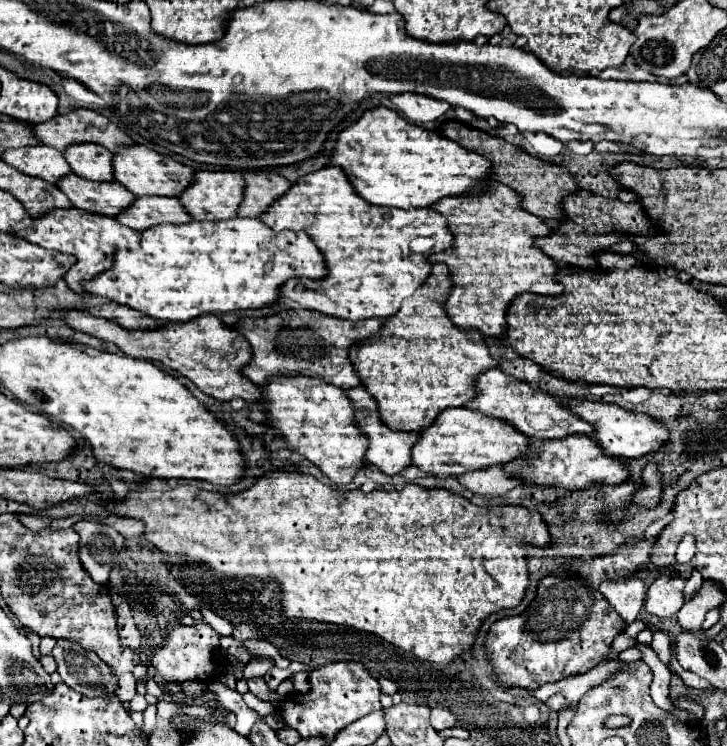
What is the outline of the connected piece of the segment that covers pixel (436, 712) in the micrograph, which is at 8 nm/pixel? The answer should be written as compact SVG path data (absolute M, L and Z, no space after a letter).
M434 708L434 710L432 710L430 720L432 720L432 726L434 726L436 730L442 730L442 728L452 728L452 726L456 724L454 714L452 714L450 710L446 710L446 708Z

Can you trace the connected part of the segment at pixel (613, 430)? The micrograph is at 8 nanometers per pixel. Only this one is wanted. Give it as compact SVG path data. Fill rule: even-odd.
M566 398L564 404L578 418L582 418L594 428L592 438L598 442L604 454L610 454L616 458L638 458L648 452L656 452L658 446L668 436L668 430L654 418L640 412L628 412L616 404L602 404L602 402L590 402L590 400L578 400L578 398Z

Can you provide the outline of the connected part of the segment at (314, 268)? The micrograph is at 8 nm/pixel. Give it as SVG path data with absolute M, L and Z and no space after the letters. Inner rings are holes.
M230 218L218 222L158 224L140 230L140 252L118 248L112 254L112 266L88 282L82 282L86 294L106 296L116 304L130 306L146 316L170 322L186 322L200 314L224 314L230 310L260 308L278 298L278 286L286 278L324 278L324 258L306 232L274 232L258 218Z

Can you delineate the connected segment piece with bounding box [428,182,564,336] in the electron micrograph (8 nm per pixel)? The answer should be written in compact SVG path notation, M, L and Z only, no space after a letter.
M480 182L472 194L460 194L460 196L446 196L440 202L434 204L434 210L446 216L448 220L448 230L454 234L454 244L452 248L430 254L430 262L444 262L450 270L452 278L452 288L448 292L448 298L444 302L444 312L446 316L462 328L476 328L486 336L500 336L506 326L506 308L512 302L512 298L520 292L536 292L536 294L562 294L564 286L554 278L556 274L556 262L550 260L542 250L534 246L534 236L546 236L552 232L552 228L538 216L526 212L520 208L520 196L500 184L500 182Z

